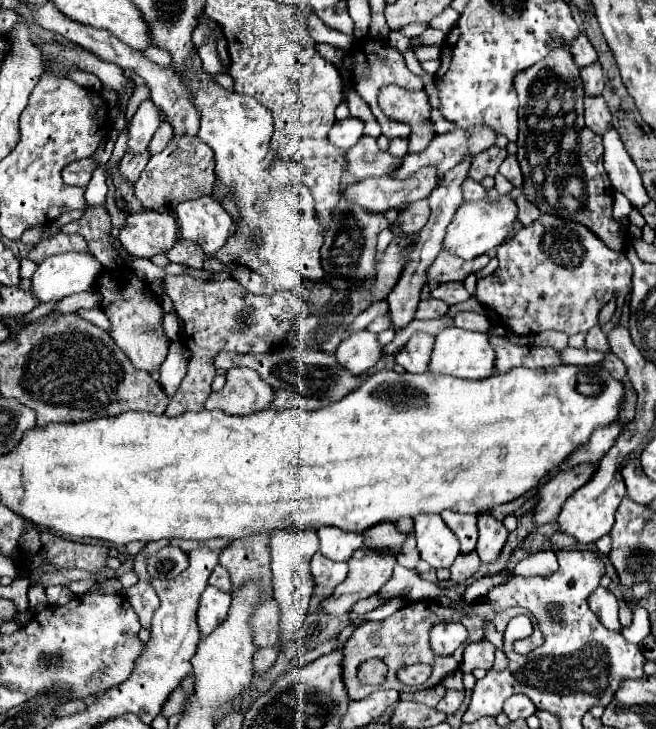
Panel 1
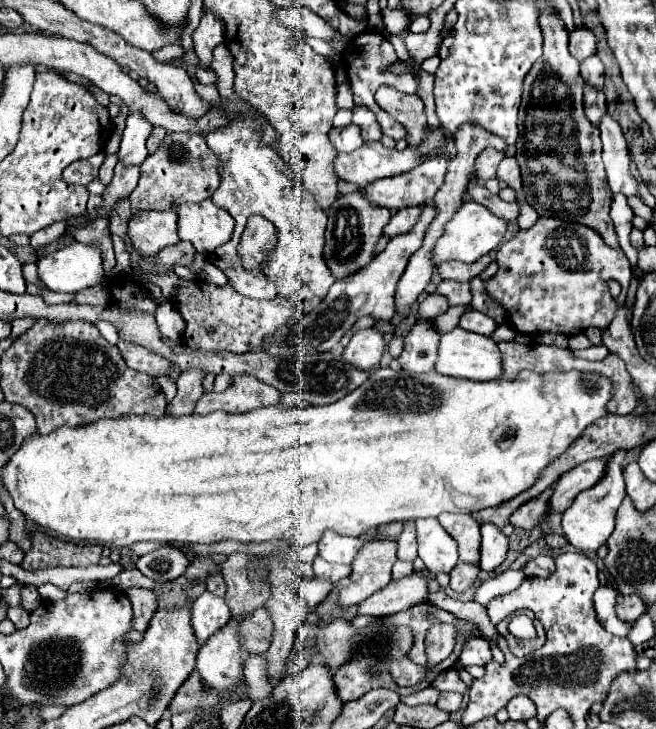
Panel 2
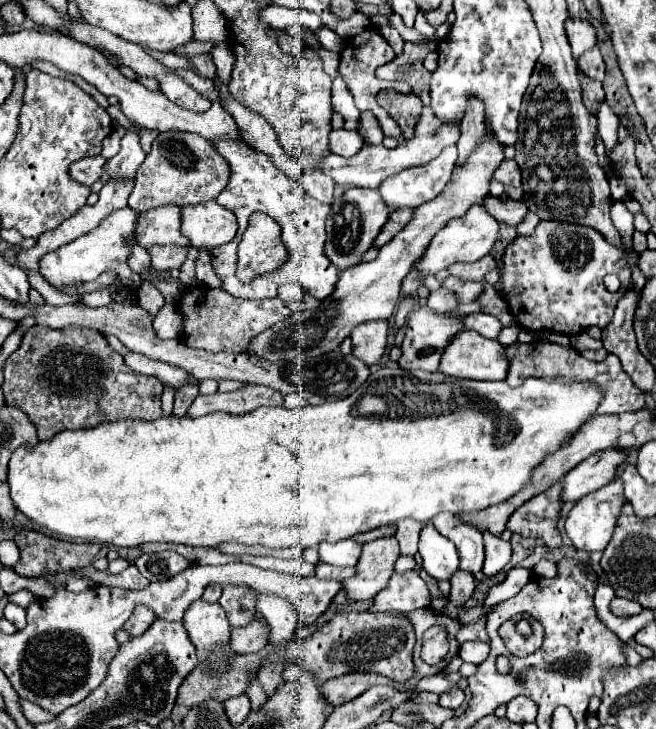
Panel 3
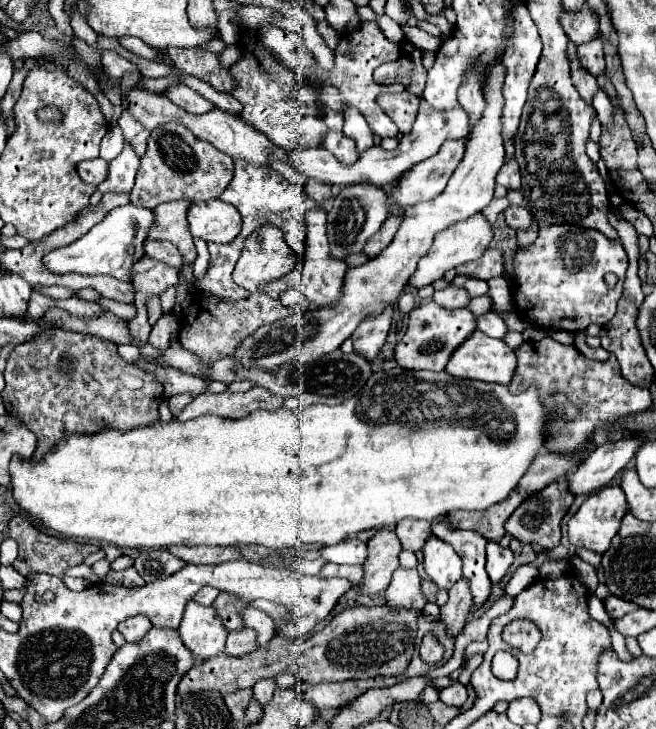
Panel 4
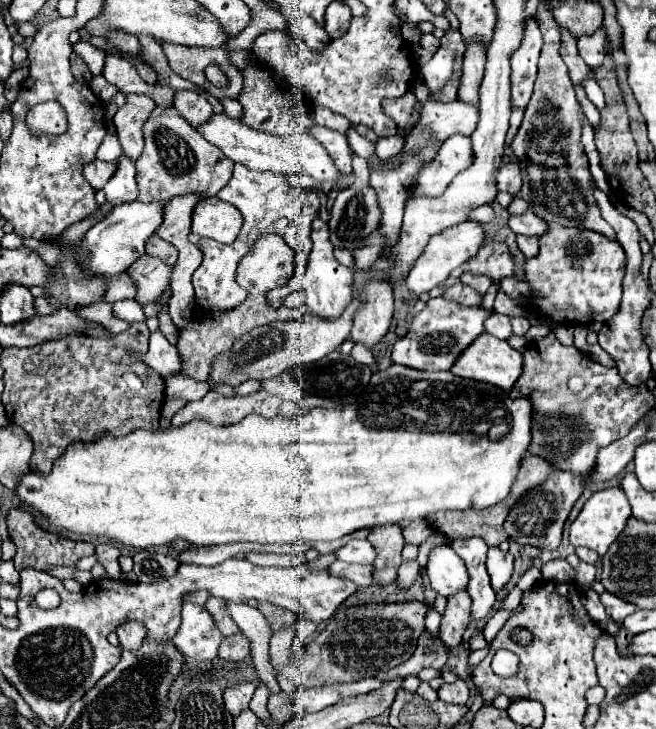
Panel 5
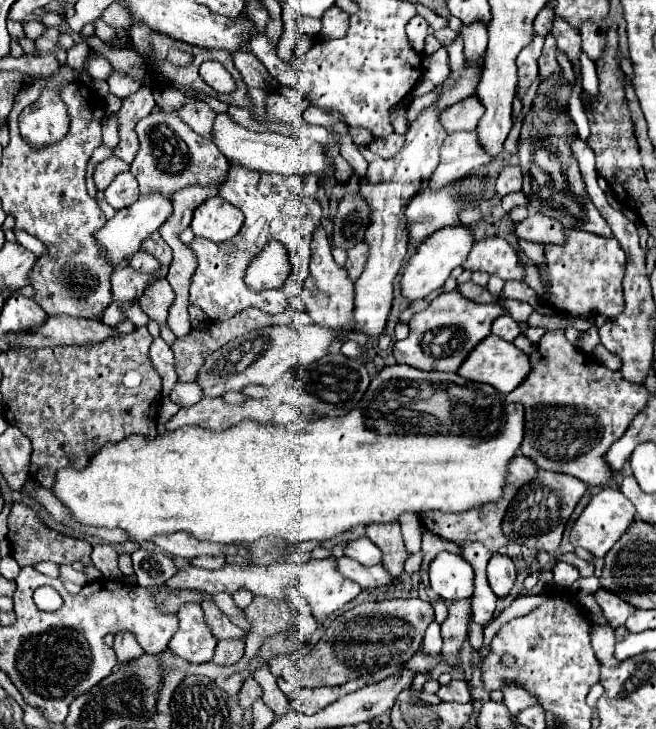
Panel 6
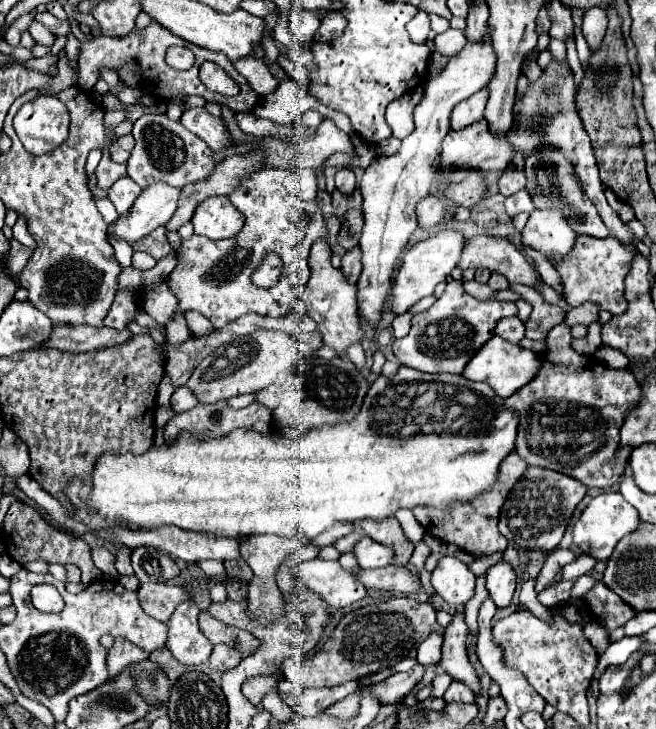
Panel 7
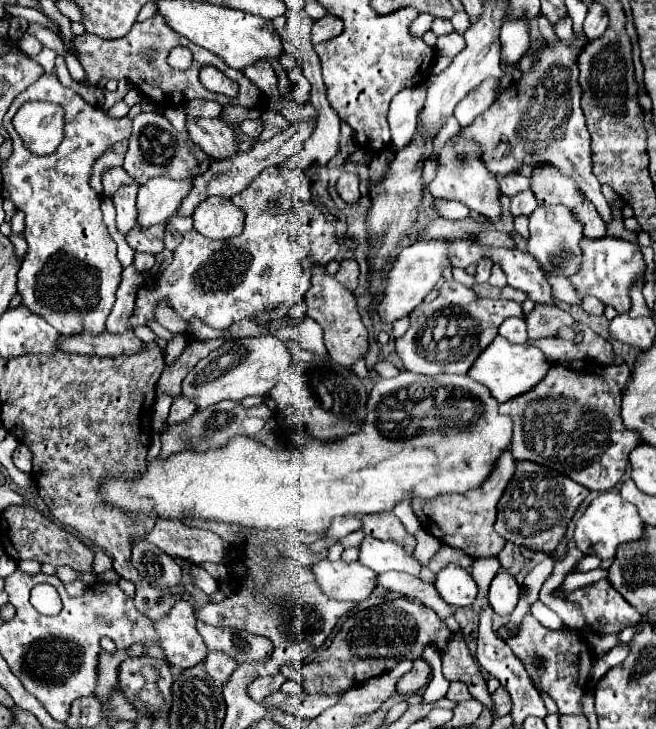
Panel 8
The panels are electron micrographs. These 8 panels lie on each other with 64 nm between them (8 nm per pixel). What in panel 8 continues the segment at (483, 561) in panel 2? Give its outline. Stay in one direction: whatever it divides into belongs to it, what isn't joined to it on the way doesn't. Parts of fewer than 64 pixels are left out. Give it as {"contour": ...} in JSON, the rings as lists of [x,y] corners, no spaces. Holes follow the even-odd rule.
{"contour":[[[500,570],[492,584],[490,584],[490,606],[498,616],[508,616],[514,612],[518,600],[520,600],[520,584],[514,580],[512,574],[506,570]]]}

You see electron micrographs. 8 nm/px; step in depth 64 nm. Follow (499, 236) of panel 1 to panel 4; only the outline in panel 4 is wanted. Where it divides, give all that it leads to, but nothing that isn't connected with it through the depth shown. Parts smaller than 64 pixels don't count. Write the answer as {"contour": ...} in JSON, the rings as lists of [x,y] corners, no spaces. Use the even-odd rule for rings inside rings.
{"contour":[[[474,214],[474,216],[470,216],[468,220],[462,220],[462,222],[452,224],[450,228],[446,228],[446,230],[442,230],[442,232],[436,234],[436,240],[432,242],[428,254],[420,258],[418,268],[416,268],[416,272],[410,276],[410,282],[408,282],[408,284],[410,284],[412,288],[420,290],[420,288],[430,286],[430,284],[434,284],[436,280],[444,278],[444,274],[446,274],[450,268],[456,268],[456,266],[460,266],[460,264],[464,264],[464,262],[478,260],[478,258],[484,254],[484,250],[488,248],[492,236],[494,236],[494,234],[492,234],[492,226],[490,226],[490,222],[488,222],[482,214]]]}

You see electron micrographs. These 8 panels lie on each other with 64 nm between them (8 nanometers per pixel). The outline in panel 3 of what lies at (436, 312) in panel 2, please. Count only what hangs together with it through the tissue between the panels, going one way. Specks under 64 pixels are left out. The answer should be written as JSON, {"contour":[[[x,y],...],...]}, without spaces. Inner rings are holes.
{"contour":[[[440,288],[440,290],[436,290],[436,292],[430,294],[428,306],[432,310],[436,310],[436,312],[444,312],[444,310],[450,312],[450,310],[454,310],[458,306],[458,300],[456,300],[456,294],[452,290]]]}

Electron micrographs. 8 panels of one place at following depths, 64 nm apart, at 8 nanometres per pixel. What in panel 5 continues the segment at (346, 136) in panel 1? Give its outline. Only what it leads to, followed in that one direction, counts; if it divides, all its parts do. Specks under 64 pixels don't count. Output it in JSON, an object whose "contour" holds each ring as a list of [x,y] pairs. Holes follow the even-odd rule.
{"contour":[[[312,126],[308,130],[308,134],[314,136],[328,150],[336,168],[340,168],[340,174],[352,172],[352,164],[350,164],[352,162],[352,150],[350,150],[350,144],[348,144],[344,134],[334,132],[330,128],[324,128],[324,126]]]}

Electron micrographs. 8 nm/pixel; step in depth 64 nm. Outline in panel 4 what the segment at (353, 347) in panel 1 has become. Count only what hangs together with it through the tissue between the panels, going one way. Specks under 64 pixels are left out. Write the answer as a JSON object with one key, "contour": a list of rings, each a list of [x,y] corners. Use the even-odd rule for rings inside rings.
{"contour":[[[388,304],[382,310],[382,314],[364,318],[360,322],[360,326],[354,330],[354,334],[350,336],[352,342],[354,342],[354,350],[360,352],[370,362],[378,356],[382,344],[386,342],[390,322],[392,322],[392,312],[394,312],[394,308]]]}

